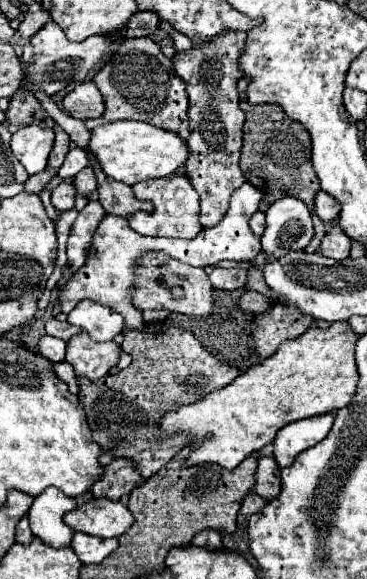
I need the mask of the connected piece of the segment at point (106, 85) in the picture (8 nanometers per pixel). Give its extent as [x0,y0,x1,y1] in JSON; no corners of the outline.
[87,37,189,141]

